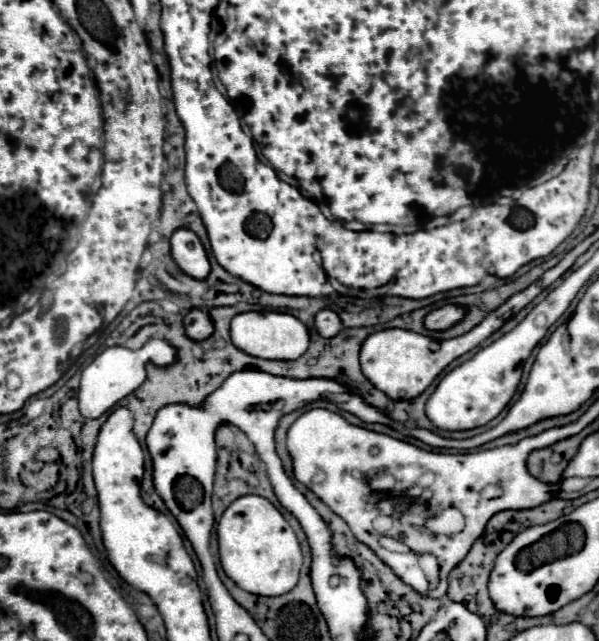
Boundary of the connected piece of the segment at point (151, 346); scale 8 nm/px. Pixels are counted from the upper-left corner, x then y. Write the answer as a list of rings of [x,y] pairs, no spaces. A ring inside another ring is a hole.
[[[151,338],[139,352],[145,358],[145,362],[151,362],[159,368],[167,368],[177,362],[177,348],[171,346],[167,340]]]

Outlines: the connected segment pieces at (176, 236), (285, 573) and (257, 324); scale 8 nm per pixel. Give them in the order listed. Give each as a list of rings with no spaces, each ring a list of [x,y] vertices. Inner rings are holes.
[[[179,228],[173,232],[171,256],[177,262],[177,266],[195,280],[205,280],[211,272],[211,264],[201,240],[197,238],[195,232],[187,228]]]
[[[261,496],[237,498],[221,516],[217,536],[221,566],[225,574],[243,590],[257,596],[281,596],[297,584],[303,564],[299,542],[287,520],[269,500]]]
[[[243,312],[231,320],[233,344],[249,356],[265,360],[297,360],[309,348],[310,331],[303,322],[285,312]]]

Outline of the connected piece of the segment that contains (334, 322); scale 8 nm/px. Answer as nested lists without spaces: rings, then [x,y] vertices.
[[[325,308],[325,310],[317,312],[315,328],[323,338],[333,338],[333,334],[337,334],[341,330],[341,320],[333,310]]]

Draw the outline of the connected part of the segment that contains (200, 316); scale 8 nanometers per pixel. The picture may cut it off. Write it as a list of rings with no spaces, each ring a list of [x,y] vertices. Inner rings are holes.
[[[193,308],[185,314],[185,334],[191,338],[191,340],[205,340],[213,334],[213,322],[207,314],[207,310],[201,310],[201,308]]]

